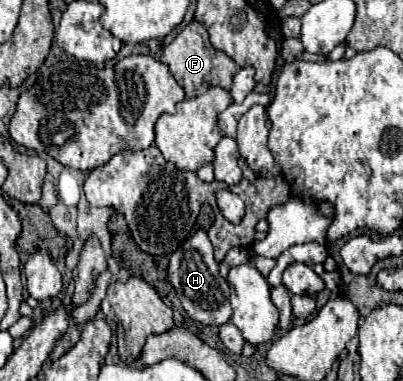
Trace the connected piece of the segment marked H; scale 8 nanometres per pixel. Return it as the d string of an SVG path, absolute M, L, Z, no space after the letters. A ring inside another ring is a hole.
M197 230L177 252L169 258L169 282L175 288L185 314L203 326L221 326L229 322L233 310L229 304L229 284L219 276L219 266L213 258L213 246L205 230Z

